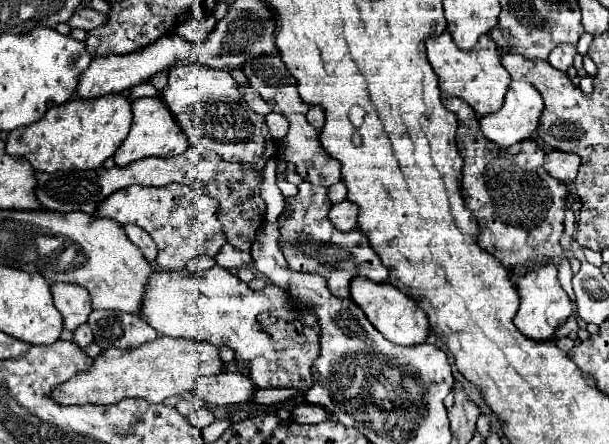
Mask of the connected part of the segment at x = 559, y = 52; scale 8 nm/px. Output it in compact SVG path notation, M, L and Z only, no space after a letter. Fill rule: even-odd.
M559 45L557 49L551 51L549 55L549 65L553 65L559 71L567 71L573 65L573 57L575 57L577 49L573 45Z

